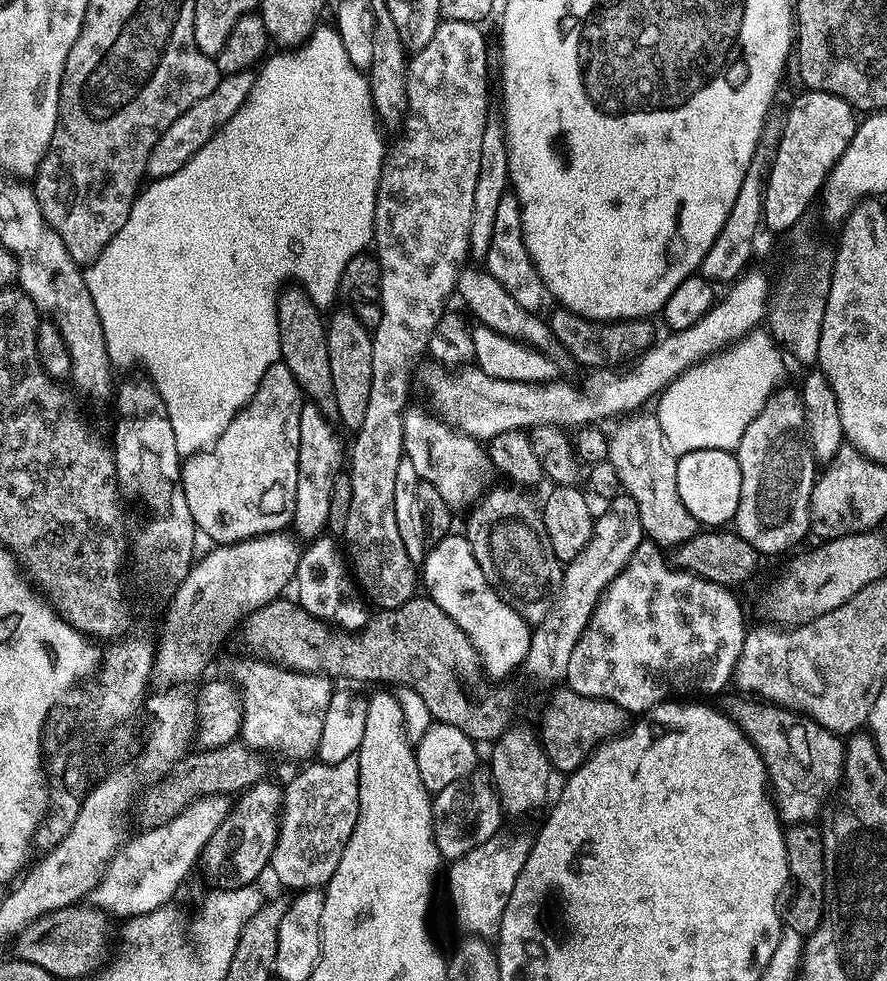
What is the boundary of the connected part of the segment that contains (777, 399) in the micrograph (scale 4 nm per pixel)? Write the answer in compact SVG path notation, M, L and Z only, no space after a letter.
M777 387L770 394L766 406L762 406L754 422L746 426L738 446L734 449L736 461L742 470L742 494L738 498L734 531L746 538L746 542L750 542L750 546L754 546L760 554L784 552L810 532L810 494L812 487L816 485L818 461L812 452L812 445L808 443L808 419L799 391L795 387L784 387Z

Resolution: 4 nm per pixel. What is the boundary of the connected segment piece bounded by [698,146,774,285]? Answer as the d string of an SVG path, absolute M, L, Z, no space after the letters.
M754 146L756 160L750 158L752 172L746 170L746 178L742 178L742 187L738 190L738 198L734 198L734 206L722 230L718 230L718 238L714 238L714 246L706 250L706 258L702 258L698 272L699 275L715 282L717 285L727 285L735 281L749 267L748 259L755 253L755 240L762 232L764 218L764 168L768 166L768 160L774 160L772 152L768 156L760 156L760 148Z

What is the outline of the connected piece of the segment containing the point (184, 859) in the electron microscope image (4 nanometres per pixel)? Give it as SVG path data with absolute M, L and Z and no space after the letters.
M203 796L201 800L195 800L189 808L182 810L182 814L178 814L178 818L157 828L144 828L141 836L134 837L129 844L128 841L123 843L116 852L116 857L112 859L112 863L104 872L104 877L100 879L95 890L90 894L91 903L109 914L124 916L123 918L141 916L165 907L171 901L168 899L179 890L180 883L191 874L192 867L195 864L197 867L198 861L204 855L206 842L210 842L210 834L214 834L214 830L218 830L218 826L222 826L222 822L228 817L229 807L229 797Z

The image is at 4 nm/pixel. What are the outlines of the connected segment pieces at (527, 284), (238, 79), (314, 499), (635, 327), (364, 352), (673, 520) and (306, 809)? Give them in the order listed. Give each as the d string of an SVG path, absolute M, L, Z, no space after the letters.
M509 190L498 202L498 210L494 213L494 232L490 234L490 250L482 258L488 272L502 282L506 294L522 306L522 310L539 313L544 303L549 303L548 288L542 282L542 274L538 274L538 266L530 258L530 250L526 250L526 242L522 234L522 206L516 193Z
M252 70L229 76L221 75L218 86L214 86L214 90L210 94L206 94L206 98L202 98L202 102L194 102L194 106L190 106L190 110L186 110L186 114L177 118L170 126L170 130L166 130L162 134L162 138L158 138L148 159L147 175L152 180L161 180L163 176L169 176L182 170L182 166L186 166L186 162L190 162L190 158L194 158L194 154L198 154L198 150L202 150L202 146L206 146L206 142L210 142L210 138L216 135L216 131L226 122L230 122L230 118L234 118L234 114L238 114L238 110L246 102L250 90L254 86L256 77L257 73Z
M306 402L302 406L298 429L298 490L294 494L291 527L304 542L325 535L330 518L330 494L334 490L334 478L338 478L346 464L346 440L344 444L340 437L341 429L332 423L330 417L314 402Z
M556 306L553 309L553 312L547 313L546 316L553 341L557 345L561 344L578 363L585 364L585 369L588 370L623 365L652 347L658 336L658 333L652 329L653 321L648 318L642 320L591 320L585 316L579 316L577 312L572 312L563 306Z
M347 310L335 312L326 320L326 350L330 350L330 374L334 381L336 416L345 429L348 427L350 430L357 430L365 419L366 406L369 405L370 380L374 378L372 332L354 313Z
M632 414L608 436L608 460L618 470L621 489L636 503L643 535L657 546L675 546L696 535L696 520L682 506L676 489L676 462L655 415Z
M356 755L342 758L340 762L333 764L322 764L313 762L309 768L304 768L284 788L284 811L280 813L280 833L278 842L274 846L274 854L270 865L271 875L276 875L286 887L291 890L303 890L305 888L320 888L327 885L329 878L334 874L338 862L342 858L342 850L346 850L346 842L350 842L350 834L354 834L354 826L358 822L358 758Z

